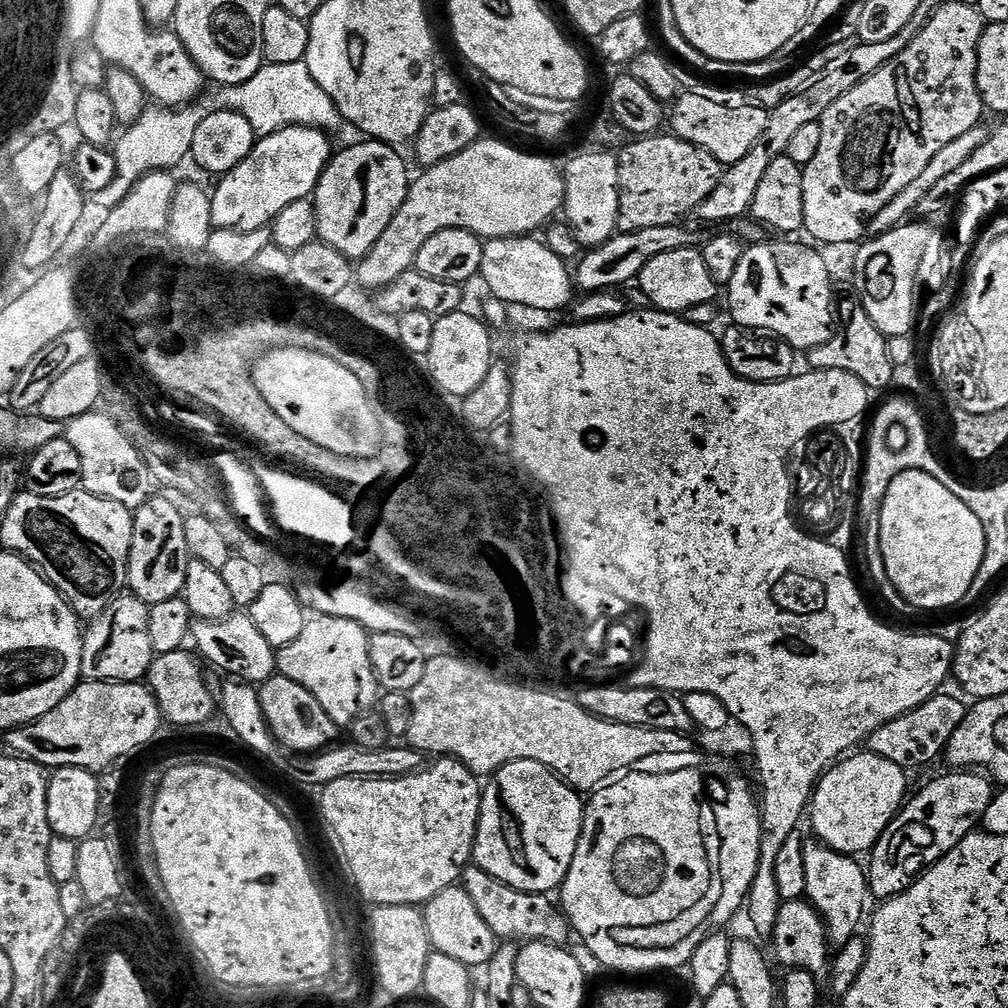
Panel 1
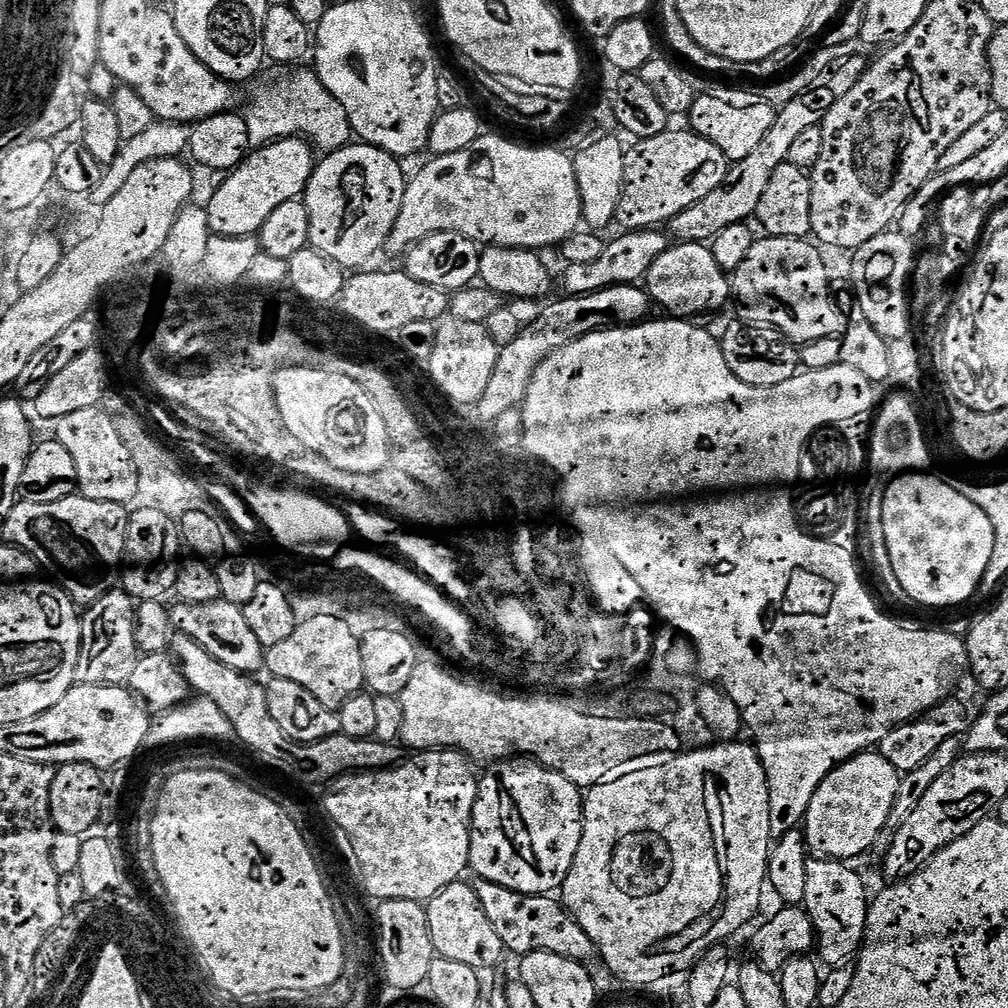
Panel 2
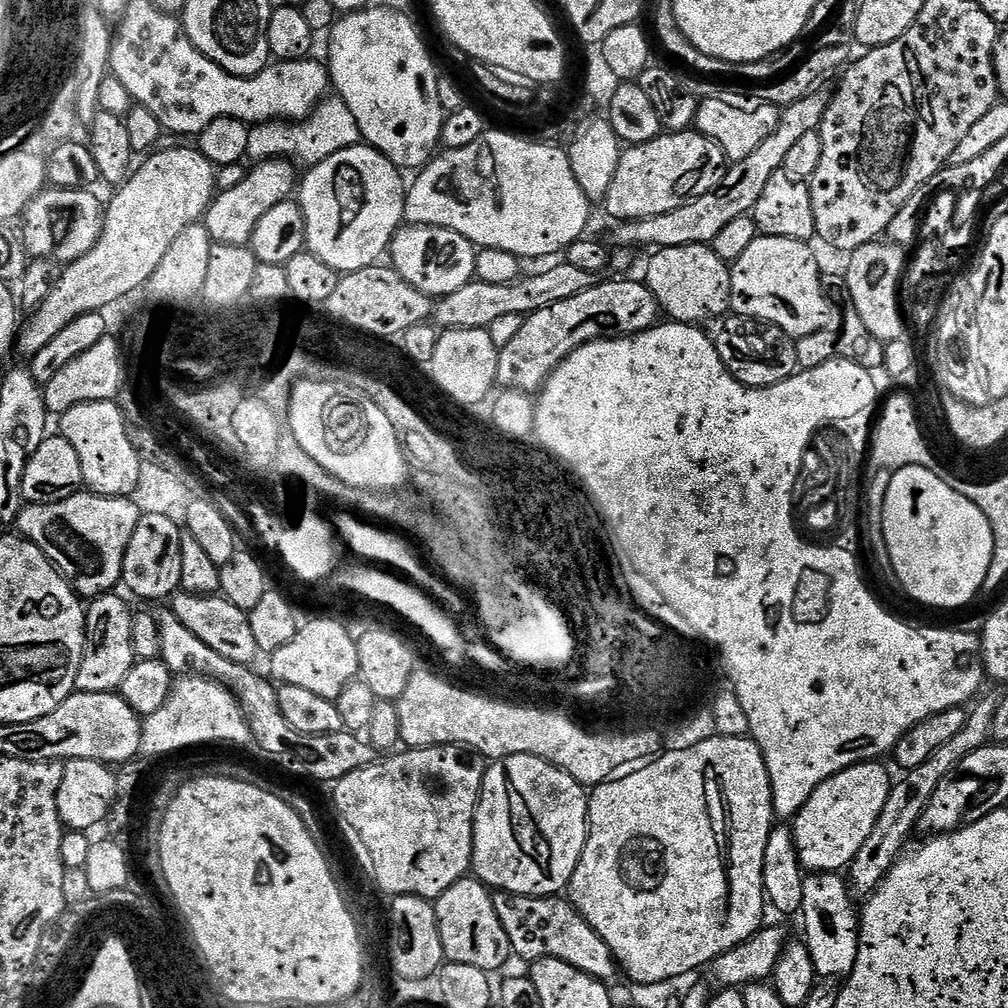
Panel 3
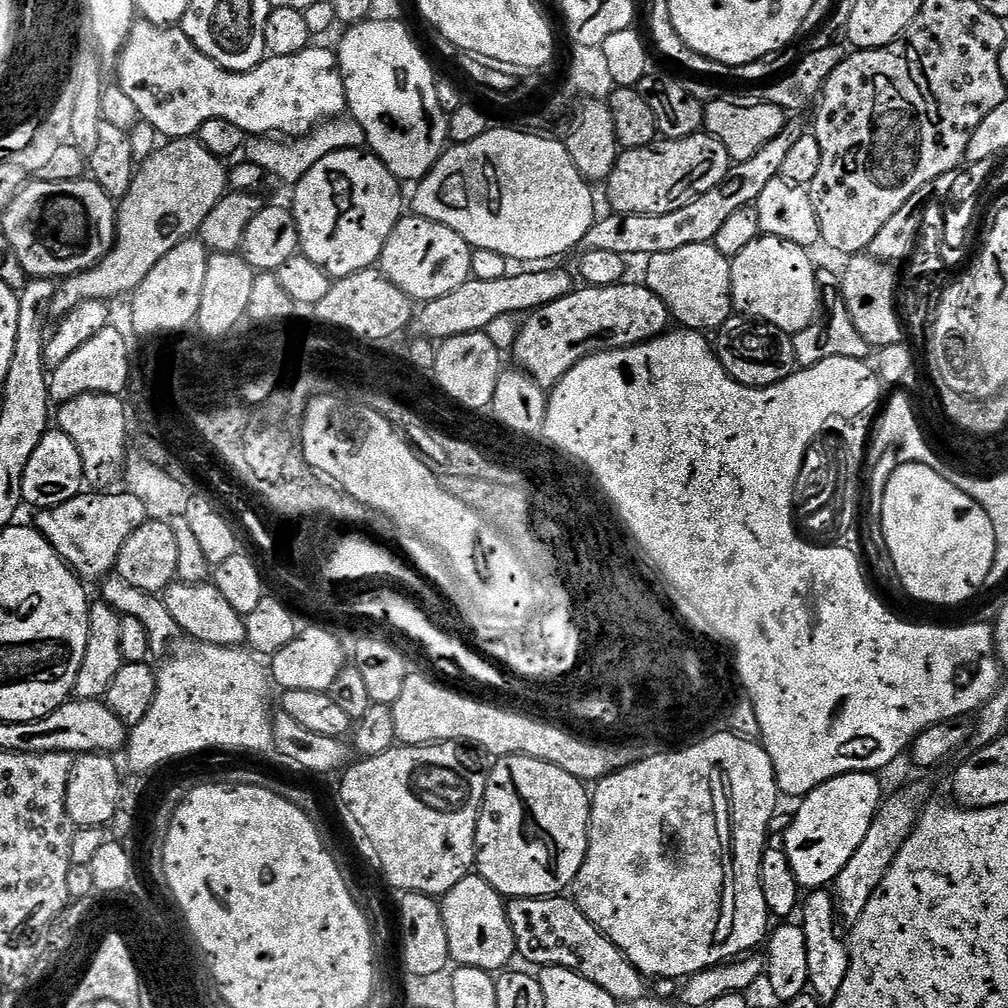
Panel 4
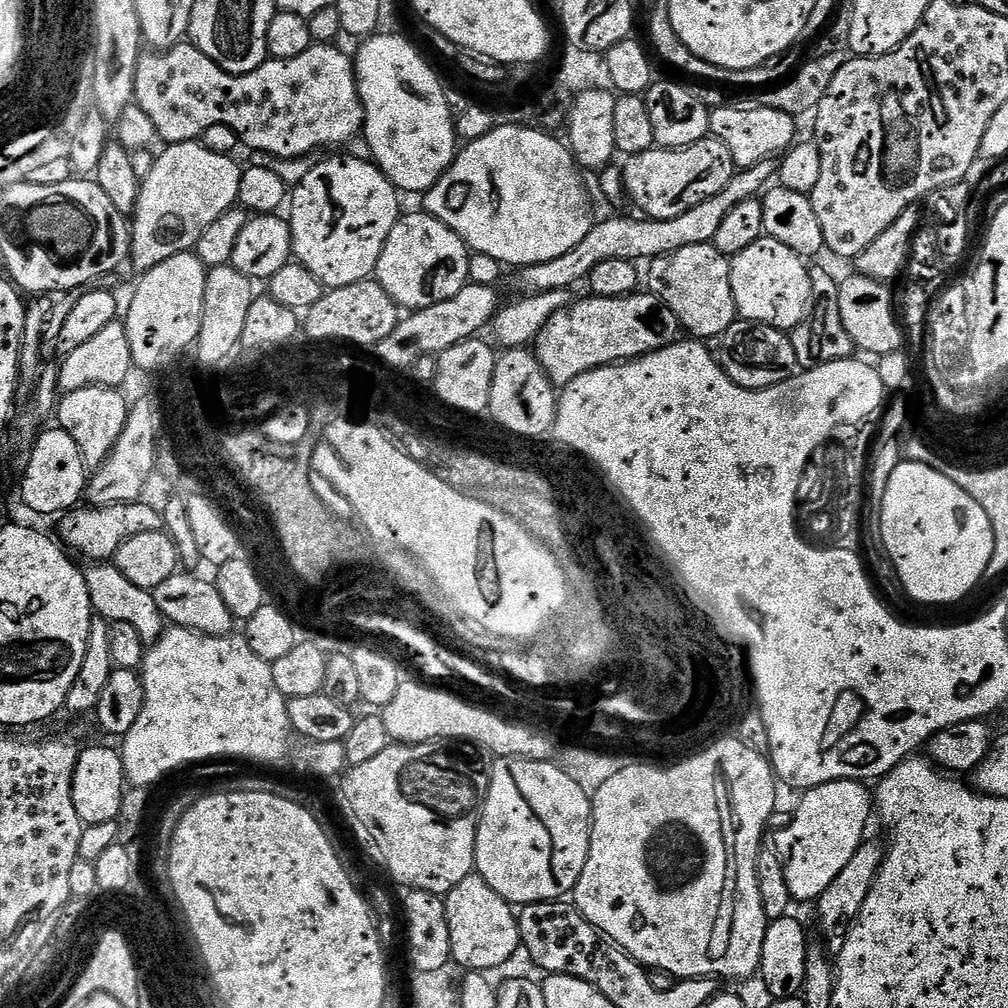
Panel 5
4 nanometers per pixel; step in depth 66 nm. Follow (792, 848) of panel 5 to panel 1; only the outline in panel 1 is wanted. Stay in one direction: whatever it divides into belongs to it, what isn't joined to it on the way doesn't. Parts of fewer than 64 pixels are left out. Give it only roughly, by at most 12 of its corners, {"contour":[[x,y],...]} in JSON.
{"contour":[[860,751],[824,773],[815,839],[871,853],[909,795],[905,769]]}

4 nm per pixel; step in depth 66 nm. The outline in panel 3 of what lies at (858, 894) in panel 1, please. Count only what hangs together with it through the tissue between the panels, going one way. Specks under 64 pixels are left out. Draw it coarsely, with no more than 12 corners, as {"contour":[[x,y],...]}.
{"contour":[[840,872],[804,877],[803,943],[817,977],[843,981],[860,945]]}

